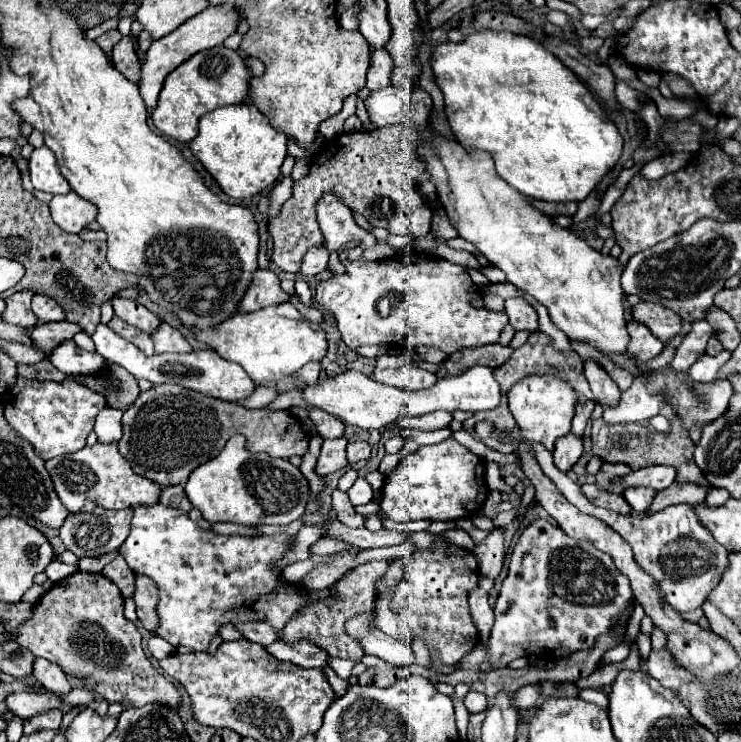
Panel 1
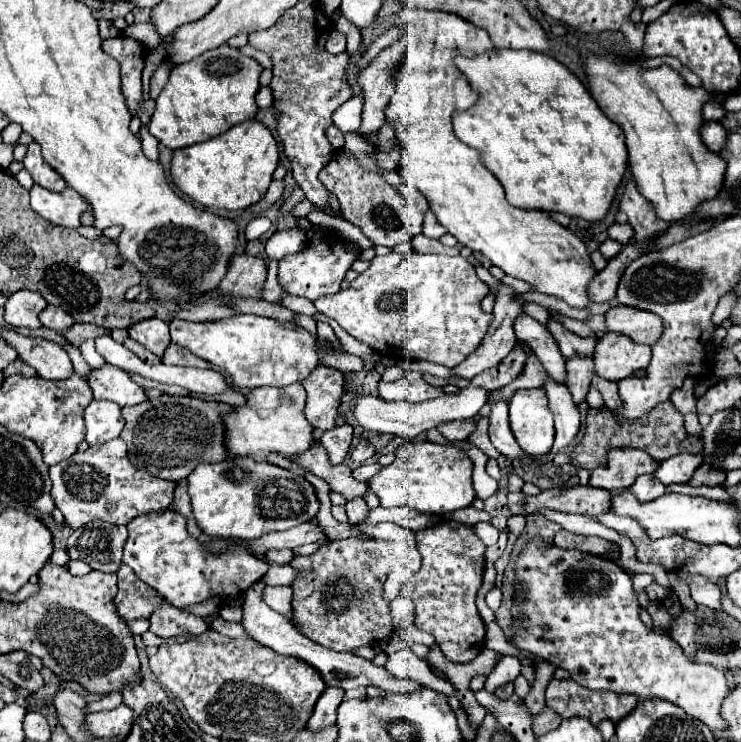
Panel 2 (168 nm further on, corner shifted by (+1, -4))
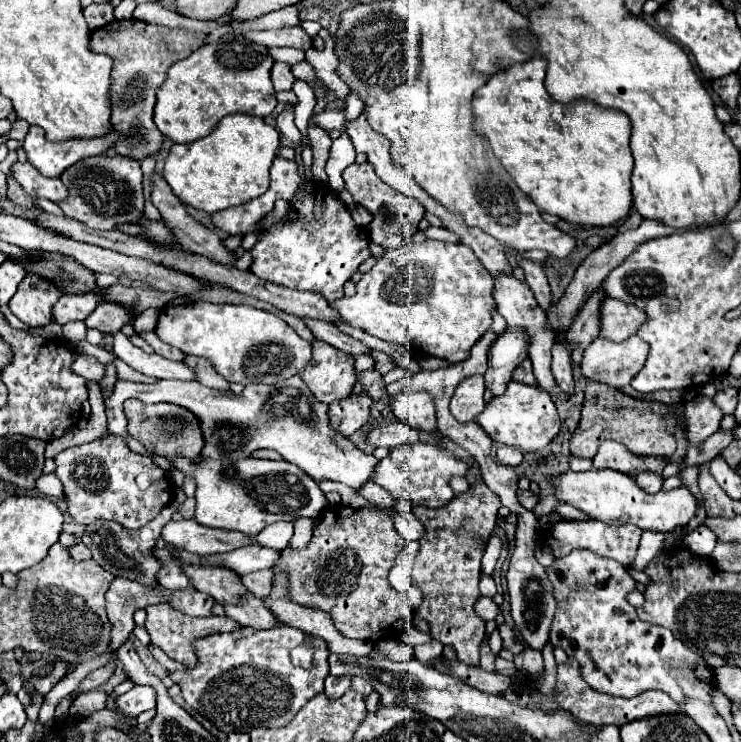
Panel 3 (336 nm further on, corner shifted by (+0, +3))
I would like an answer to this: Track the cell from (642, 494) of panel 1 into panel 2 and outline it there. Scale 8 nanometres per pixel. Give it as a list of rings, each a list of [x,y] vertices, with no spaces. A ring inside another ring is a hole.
[[[642,475],[636,479],[636,483],[630,487],[630,493],[640,501],[640,503],[646,503],[646,501],[654,501],[658,497],[662,497],[666,493],[666,487],[660,483],[660,481],[654,481],[654,477],[650,475]]]

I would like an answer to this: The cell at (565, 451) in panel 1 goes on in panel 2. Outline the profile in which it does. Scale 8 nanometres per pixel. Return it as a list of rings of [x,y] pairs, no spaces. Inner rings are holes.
[[[546,381],[544,389],[550,397],[550,409],[554,409],[556,419],[556,439],[552,445],[552,453],[560,453],[568,445],[572,445],[580,431],[580,411],[574,401],[570,401],[570,391],[566,389],[566,385]]]

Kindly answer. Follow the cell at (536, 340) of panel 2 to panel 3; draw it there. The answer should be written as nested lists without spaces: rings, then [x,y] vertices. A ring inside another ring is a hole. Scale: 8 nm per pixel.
[[[555,344],[553,346],[553,364],[551,372],[555,382],[565,394],[573,394],[573,374],[571,374],[571,354],[565,346]]]

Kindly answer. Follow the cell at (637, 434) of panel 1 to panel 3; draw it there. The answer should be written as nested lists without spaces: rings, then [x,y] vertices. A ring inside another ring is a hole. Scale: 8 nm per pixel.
[[[587,382],[581,422],[575,434],[571,436],[571,454],[581,458],[593,458],[603,440],[615,440],[615,442],[621,442],[627,450],[631,450],[637,456],[669,458],[675,452],[677,442],[667,432],[665,422],[661,420],[663,410],[665,410],[665,404],[661,402],[631,398],[617,388],[603,386],[597,382]]]

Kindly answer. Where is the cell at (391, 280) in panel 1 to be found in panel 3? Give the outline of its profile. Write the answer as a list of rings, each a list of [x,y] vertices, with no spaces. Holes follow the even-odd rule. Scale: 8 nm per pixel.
[[[407,240],[363,274],[357,294],[331,302],[343,320],[375,338],[415,348],[449,362],[463,362],[473,344],[489,330],[497,302],[493,298],[493,278],[467,246],[427,240],[417,244]]]

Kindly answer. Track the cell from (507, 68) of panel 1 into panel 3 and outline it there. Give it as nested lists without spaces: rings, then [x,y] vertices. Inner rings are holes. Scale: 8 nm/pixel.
[[[537,56],[523,64],[515,64],[505,72],[493,74],[489,88],[479,88],[475,92],[475,128],[489,140],[495,156],[501,158],[503,166],[507,166],[507,172],[515,178],[517,186],[537,204],[537,208],[573,224],[611,226],[627,218],[633,206],[633,156],[629,148],[631,120],[623,112],[603,110],[601,106],[595,106],[587,100],[571,104],[555,102],[543,86],[545,68],[545,60]]]

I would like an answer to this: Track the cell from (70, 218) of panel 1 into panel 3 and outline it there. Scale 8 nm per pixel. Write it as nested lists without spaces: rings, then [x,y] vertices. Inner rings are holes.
[[[17,160],[11,166],[11,174],[21,184],[21,188],[33,198],[47,198],[51,202],[59,202],[59,200],[67,198],[67,188],[63,186],[63,182],[59,178],[47,178],[47,176],[39,174],[39,170],[35,166],[31,166],[29,162]]]

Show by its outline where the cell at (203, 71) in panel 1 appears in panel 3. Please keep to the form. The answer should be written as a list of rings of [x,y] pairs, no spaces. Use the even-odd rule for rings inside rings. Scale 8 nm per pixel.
[[[225,34],[219,42],[213,42],[195,50],[189,58],[177,60],[167,70],[167,80],[157,90],[157,104],[155,104],[157,128],[163,132],[163,136],[171,138],[175,144],[191,144],[207,136],[209,130],[213,130],[215,124],[227,114],[241,112],[241,114],[267,118],[269,114],[273,114],[277,106],[275,88],[271,82],[271,66],[273,66],[273,58],[269,50],[261,44],[247,40],[241,34]]]

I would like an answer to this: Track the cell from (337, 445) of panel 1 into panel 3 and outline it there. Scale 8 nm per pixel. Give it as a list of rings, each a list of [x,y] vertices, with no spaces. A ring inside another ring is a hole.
[[[361,392],[359,396],[349,394],[343,400],[335,400],[329,404],[331,424],[343,436],[351,436],[369,420],[369,406],[371,406],[371,398],[367,396],[367,392]]]

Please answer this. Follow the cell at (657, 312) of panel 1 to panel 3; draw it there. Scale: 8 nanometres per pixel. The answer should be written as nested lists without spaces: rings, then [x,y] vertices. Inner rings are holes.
[[[609,296],[603,298],[601,310],[601,336],[611,342],[623,342],[625,338],[633,336],[639,324],[645,322],[645,314],[631,304],[613,300]]]

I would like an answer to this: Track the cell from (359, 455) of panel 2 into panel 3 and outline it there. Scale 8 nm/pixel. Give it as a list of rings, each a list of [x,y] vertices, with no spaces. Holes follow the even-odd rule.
[[[391,422],[389,426],[381,426],[375,428],[369,436],[367,442],[371,446],[385,446],[385,448],[395,448],[401,444],[409,444],[409,442],[417,442],[419,440],[419,432],[409,428],[403,422]]]

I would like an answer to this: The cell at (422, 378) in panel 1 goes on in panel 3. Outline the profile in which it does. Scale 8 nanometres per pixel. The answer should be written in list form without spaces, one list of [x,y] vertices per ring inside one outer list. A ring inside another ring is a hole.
[[[403,390],[391,400],[391,408],[395,416],[405,422],[407,426],[421,430],[421,432],[437,432],[437,418],[435,418],[435,406],[431,402],[429,394],[423,392],[411,392]]]

